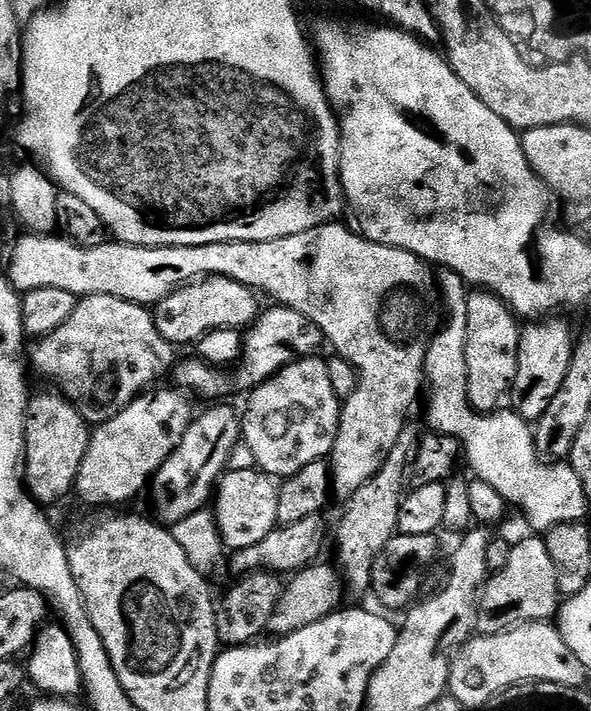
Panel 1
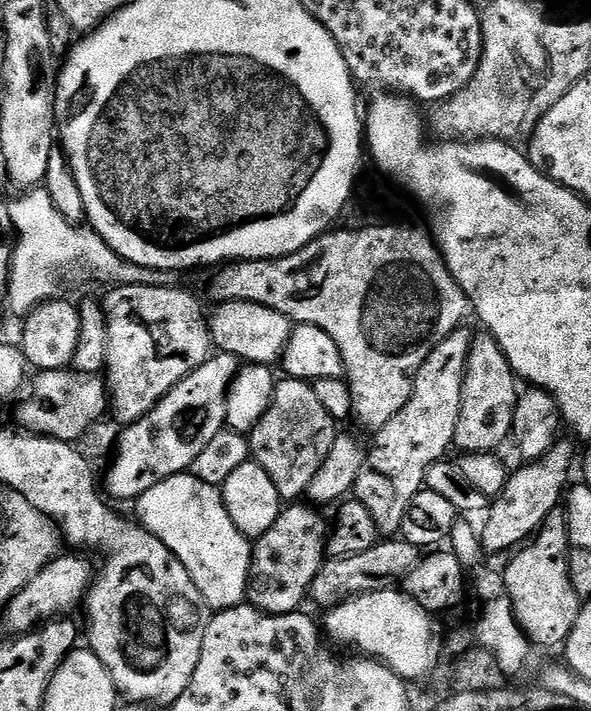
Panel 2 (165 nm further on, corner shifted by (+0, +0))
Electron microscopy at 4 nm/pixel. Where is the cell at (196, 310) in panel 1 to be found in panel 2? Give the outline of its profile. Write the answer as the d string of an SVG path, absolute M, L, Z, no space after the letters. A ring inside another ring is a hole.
M226 300L210 316L210 331L215 347L221 352L239 356L249 364L275 365L283 357L284 348L292 336L293 323L280 311L264 304L245 300Z

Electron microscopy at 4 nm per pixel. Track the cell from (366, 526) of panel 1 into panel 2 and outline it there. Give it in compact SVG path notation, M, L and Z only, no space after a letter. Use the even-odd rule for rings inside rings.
M461 326L442 338L442 342L430 350L426 362L422 362L412 384L410 402L406 402L406 406L402 406L402 410L398 410L398 414L394 414L394 418L390 418L390 422L383 424L375 433L376 445L367 453L366 464L370 472L372 468L373 474L380 479L388 496L381 500L369 499L367 506L376 519L381 537L392 538L399 533L396 531L406 520L413 498L425 487L428 469L443 461L448 456L448 447L453 447L473 335L473 329Z

